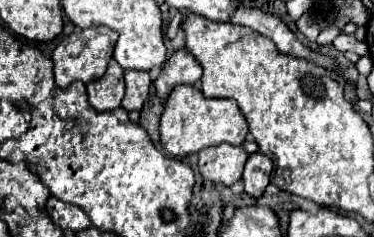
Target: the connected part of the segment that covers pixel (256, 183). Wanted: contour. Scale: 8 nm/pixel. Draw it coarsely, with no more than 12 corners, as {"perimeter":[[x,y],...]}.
{"perimeter":[[263,153],[249,155],[243,173],[245,191],[261,197],[273,163]]}

